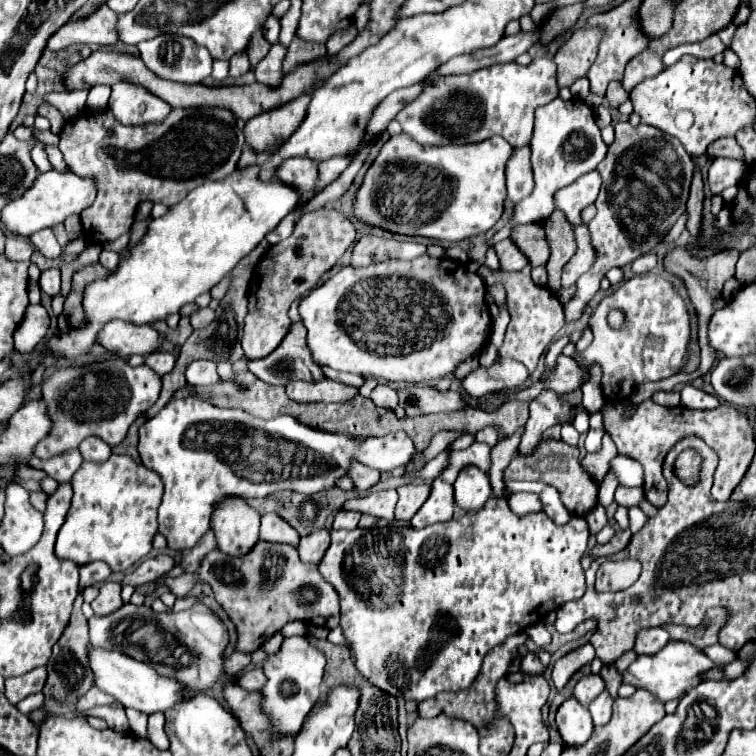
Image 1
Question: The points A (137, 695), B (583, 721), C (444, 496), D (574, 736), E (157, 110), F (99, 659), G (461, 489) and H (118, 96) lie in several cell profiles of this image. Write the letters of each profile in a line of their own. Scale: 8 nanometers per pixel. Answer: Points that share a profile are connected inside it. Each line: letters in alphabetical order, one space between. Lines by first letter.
A F
B D
C
E H
G

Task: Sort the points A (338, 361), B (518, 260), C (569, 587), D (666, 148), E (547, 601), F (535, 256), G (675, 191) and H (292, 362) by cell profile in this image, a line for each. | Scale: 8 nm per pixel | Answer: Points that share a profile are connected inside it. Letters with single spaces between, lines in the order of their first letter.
A
B
C E
D G
F
H

